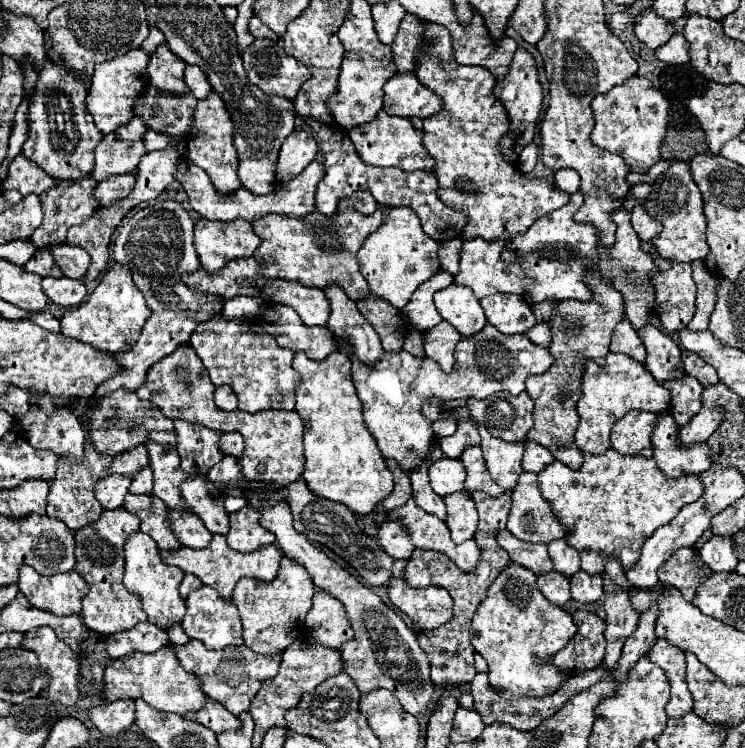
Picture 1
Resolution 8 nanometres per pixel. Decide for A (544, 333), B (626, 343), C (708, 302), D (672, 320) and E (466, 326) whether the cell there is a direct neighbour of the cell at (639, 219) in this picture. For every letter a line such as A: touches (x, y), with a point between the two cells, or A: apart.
A: apart
B: apart
C: apart
D: touches (647, 244)
E: apart

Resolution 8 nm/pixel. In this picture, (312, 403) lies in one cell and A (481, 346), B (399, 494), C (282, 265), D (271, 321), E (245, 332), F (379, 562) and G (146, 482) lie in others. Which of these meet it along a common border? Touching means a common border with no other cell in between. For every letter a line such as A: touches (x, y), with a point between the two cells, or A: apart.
A: touches (362, 408)
B: touches (393, 481)
C: apart
D: touches (329, 354)
E: touches (296, 387)
F: touches (327, 498)
G: apart

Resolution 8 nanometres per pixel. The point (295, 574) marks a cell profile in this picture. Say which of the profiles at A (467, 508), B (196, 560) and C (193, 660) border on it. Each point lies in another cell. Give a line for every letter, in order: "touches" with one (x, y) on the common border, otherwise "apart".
A: apart
B: touches (257, 579)
C: touches (257, 652)

